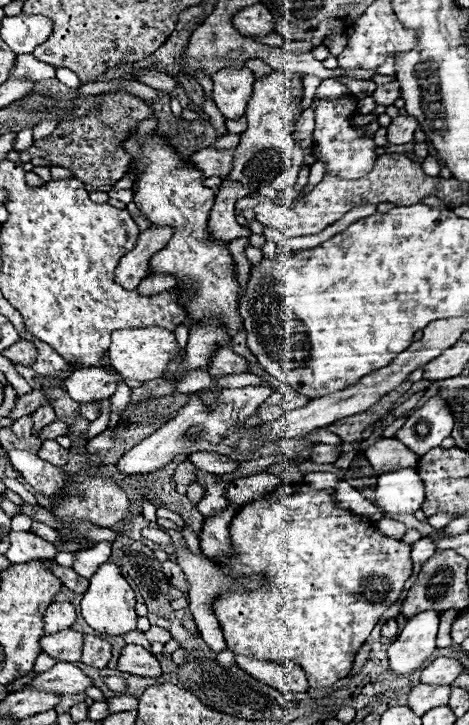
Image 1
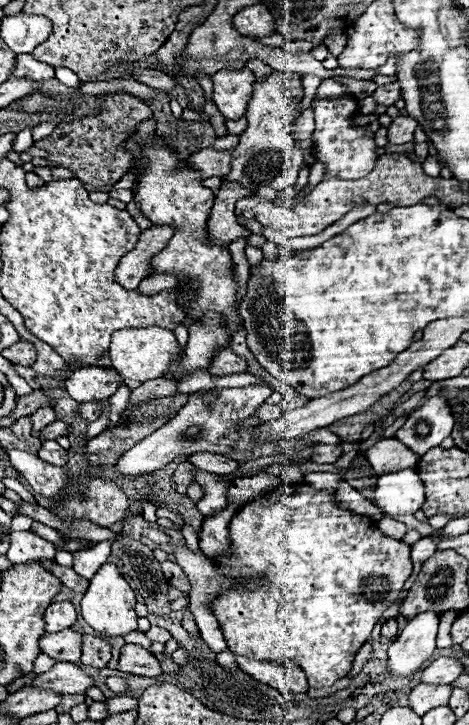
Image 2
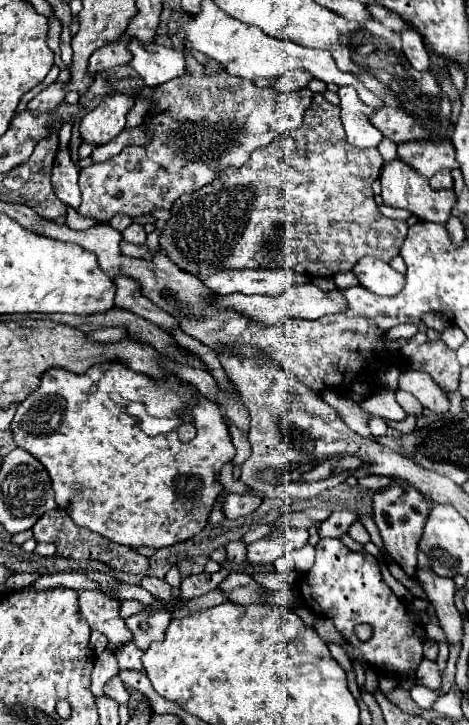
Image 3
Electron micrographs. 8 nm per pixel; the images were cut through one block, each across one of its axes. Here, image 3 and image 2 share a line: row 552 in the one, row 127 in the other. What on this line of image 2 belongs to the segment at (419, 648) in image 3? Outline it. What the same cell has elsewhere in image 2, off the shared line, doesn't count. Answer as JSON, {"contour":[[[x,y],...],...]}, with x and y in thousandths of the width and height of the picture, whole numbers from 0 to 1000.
{"contour":[[[742,132],[708,138],[699,135],[670,138],[674,179],[665,185],[665,199],[678,207],[678,223],[691,226],[691,246],[725,243],[729,248],[763,248],[785,243],[785,237],[793,237],[793,232],[802,229],[806,201],[797,196],[797,182],[785,179],[785,174],[763,174],[755,168],[759,157],[763,157],[763,141]]]}

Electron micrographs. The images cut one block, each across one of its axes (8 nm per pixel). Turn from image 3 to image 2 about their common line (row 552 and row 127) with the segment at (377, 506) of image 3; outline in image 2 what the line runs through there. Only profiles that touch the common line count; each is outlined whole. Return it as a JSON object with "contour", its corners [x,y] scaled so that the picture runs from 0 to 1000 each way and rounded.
{"contour":[[[878,160],[840,163],[840,168],[827,174],[827,196],[832,199],[878,196],[887,177],[891,177],[891,168]]]}

